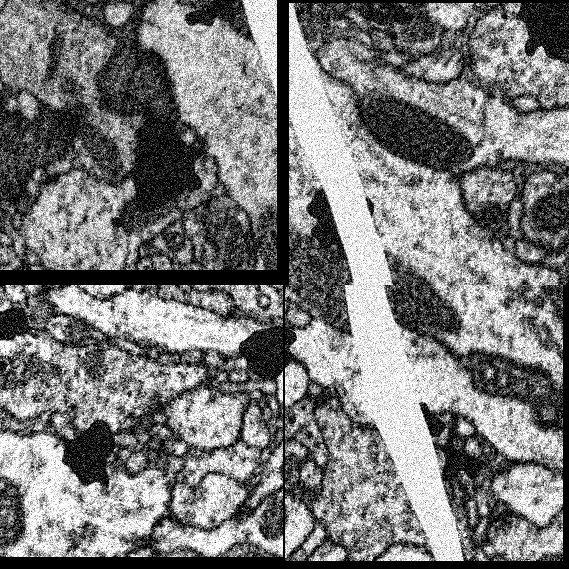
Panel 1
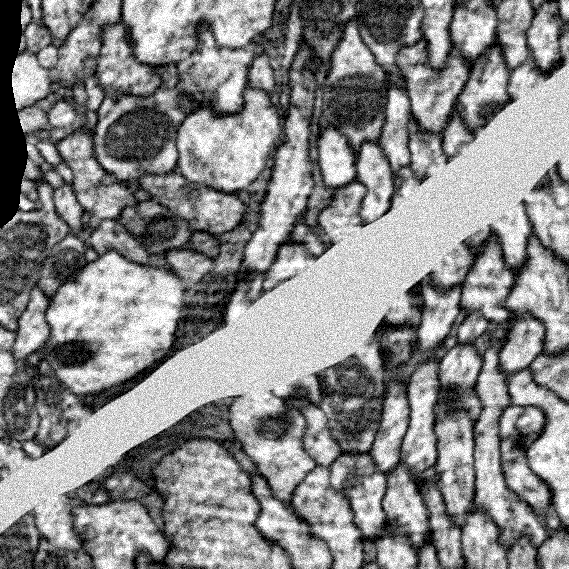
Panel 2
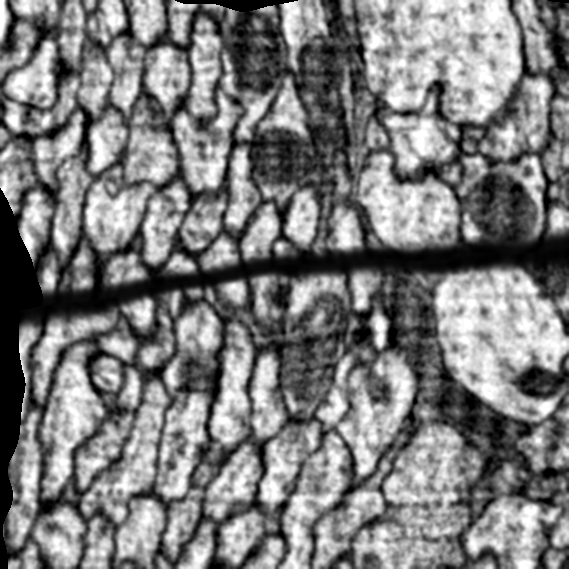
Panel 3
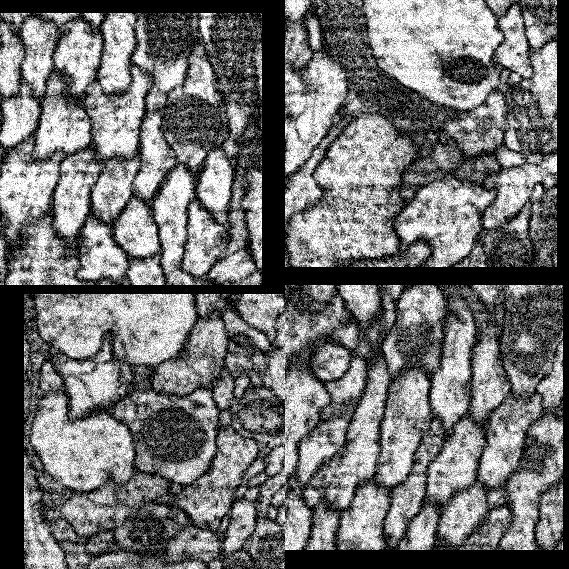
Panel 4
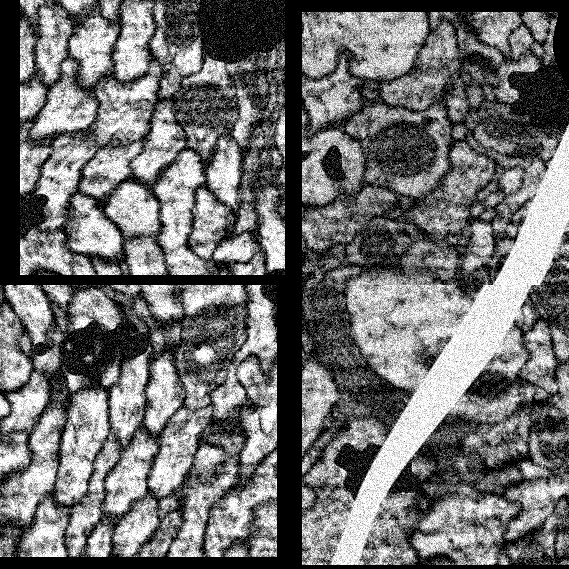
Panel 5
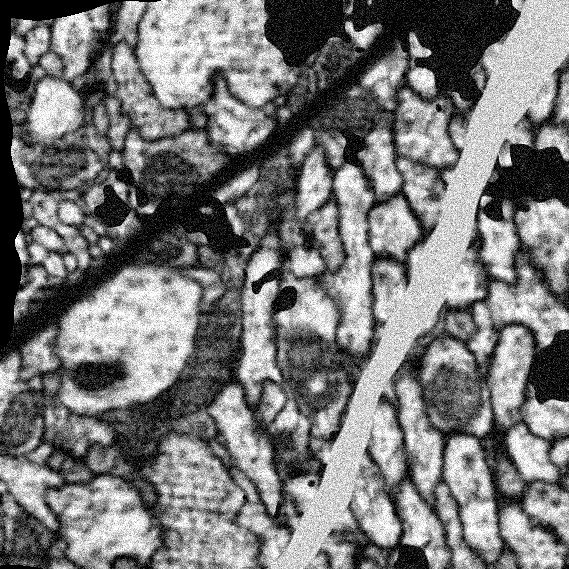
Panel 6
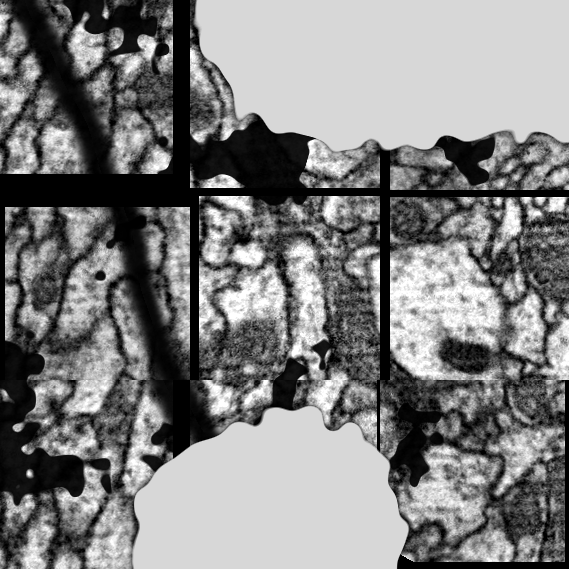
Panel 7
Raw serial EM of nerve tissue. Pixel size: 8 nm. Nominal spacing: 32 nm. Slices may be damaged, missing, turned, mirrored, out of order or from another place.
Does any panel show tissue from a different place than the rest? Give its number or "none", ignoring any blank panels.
1

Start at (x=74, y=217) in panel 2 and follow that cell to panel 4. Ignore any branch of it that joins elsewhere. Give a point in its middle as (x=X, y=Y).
(x=244, y=514)

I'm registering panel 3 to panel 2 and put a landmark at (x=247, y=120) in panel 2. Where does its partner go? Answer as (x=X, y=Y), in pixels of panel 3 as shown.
(x=389, y=185)

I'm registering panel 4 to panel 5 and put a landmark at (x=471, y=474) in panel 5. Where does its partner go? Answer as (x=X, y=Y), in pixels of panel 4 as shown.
(x=447, y=160)

